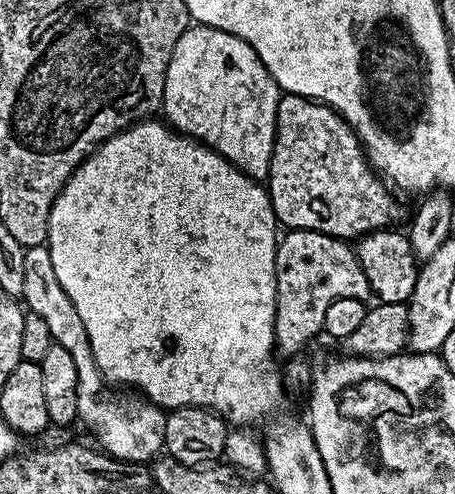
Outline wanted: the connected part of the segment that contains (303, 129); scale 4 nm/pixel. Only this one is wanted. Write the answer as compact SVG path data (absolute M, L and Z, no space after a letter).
M286 94L278 101L268 191L270 205L274 208L279 225L287 224L285 227L290 230L323 232L347 242L367 236L370 232L389 229L397 225L394 223L402 216L401 206L394 201L395 193L370 167L370 161L367 160L350 123L328 105L308 100L304 96Z

